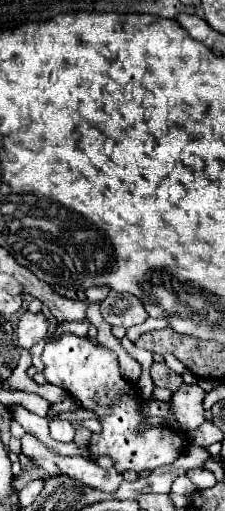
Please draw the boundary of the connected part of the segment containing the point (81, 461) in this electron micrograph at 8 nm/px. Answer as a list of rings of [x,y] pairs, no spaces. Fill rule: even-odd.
[[[25,435],[21,443],[23,443],[23,453],[29,455],[35,463],[39,463],[39,467],[45,469],[49,475],[67,475],[107,495],[115,495],[119,489],[119,483],[123,481],[123,475],[117,473],[113,467],[103,469],[85,457],[55,455],[53,451],[47,451],[43,443],[39,443],[39,439],[35,439],[33,435]]]

